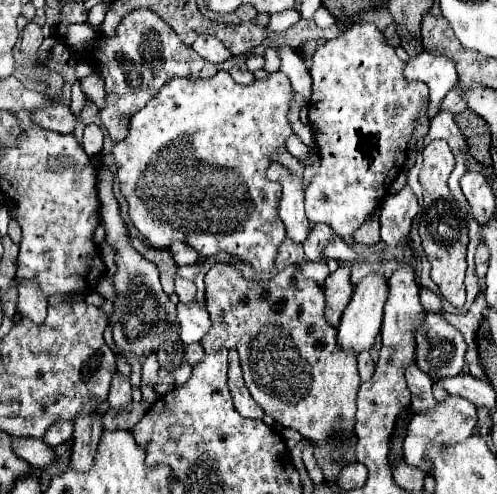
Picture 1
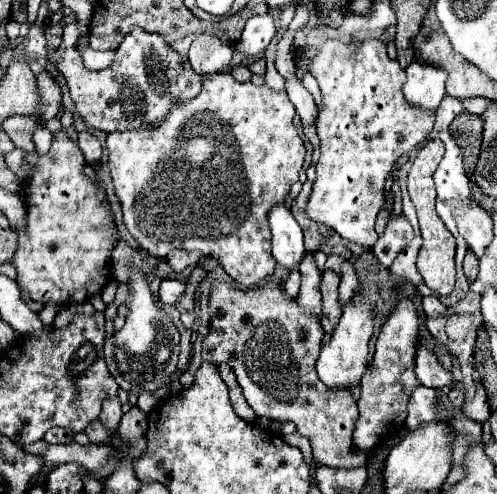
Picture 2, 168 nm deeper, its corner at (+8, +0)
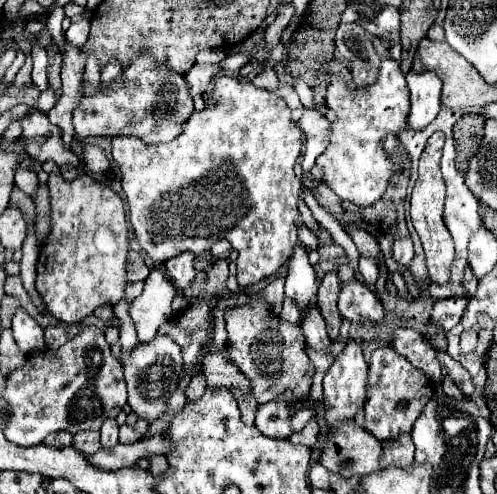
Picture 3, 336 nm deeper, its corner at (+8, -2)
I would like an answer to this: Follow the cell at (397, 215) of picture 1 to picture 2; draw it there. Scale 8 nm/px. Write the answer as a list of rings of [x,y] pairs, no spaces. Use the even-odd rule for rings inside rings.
[[[398,215],[388,221],[384,233],[378,237],[372,251],[384,267],[390,267],[398,251],[402,251],[412,241],[412,237],[414,237],[414,231],[410,221],[404,215]]]

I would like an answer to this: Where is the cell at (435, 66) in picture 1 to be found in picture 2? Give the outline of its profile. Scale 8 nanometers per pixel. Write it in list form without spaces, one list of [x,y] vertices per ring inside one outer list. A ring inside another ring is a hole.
[[[414,61],[406,67],[406,75],[408,79],[402,87],[404,97],[412,105],[436,111],[442,97],[446,95],[444,83],[448,79],[448,73],[444,73],[444,69],[436,65],[424,65]]]

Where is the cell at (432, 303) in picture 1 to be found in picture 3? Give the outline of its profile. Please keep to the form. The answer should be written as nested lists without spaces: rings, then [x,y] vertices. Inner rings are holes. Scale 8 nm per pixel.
[[[460,295],[460,297],[450,297],[450,299],[442,299],[442,301],[436,301],[434,303],[434,309],[432,309],[432,321],[438,323],[440,327],[444,327],[446,331],[450,331],[454,325],[458,325],[458,321],[462,319],[462,313],[468,305],[468,299],[466,295]]]

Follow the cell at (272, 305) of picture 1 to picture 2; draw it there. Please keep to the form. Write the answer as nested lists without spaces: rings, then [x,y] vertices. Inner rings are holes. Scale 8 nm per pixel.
[[[214,281],[208,299],[210,329],[202,341],[202,359],[214,365],[226,361],[244,391],[248,405],[258,417],[286,423],[292,421],[300,435],[310,439],[314,461],[328,467],[360,467],[366,455],[352,449],[352,429],[358,405],[350,389],[330,389],[316,373],[324,331],[320,319],[308,313],[298,299],[288,297],[282,283],[238,289],[226,281]]]

